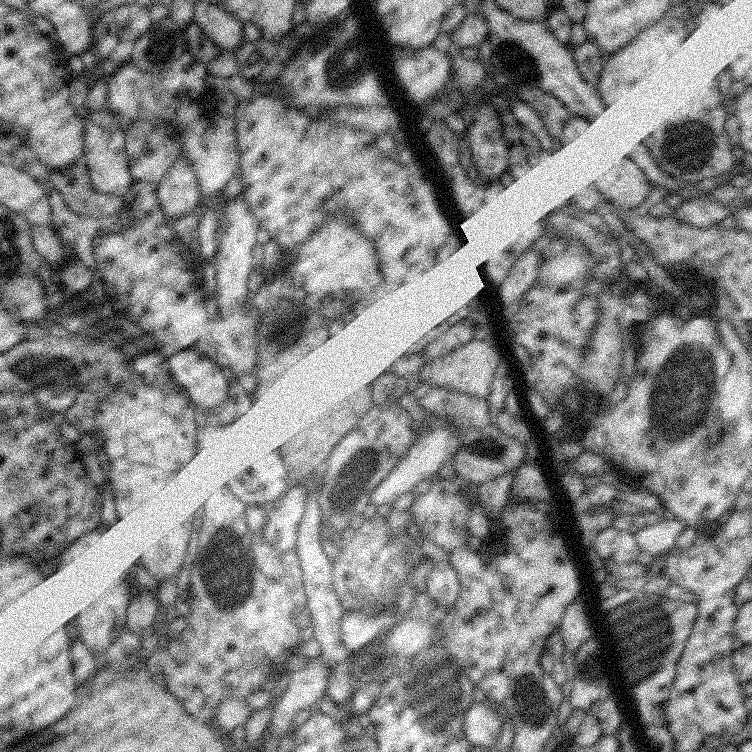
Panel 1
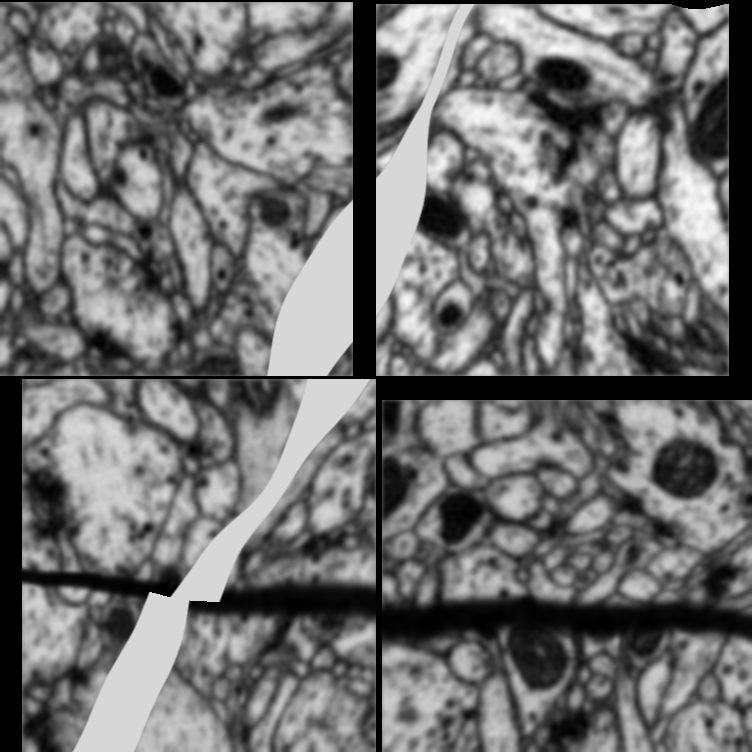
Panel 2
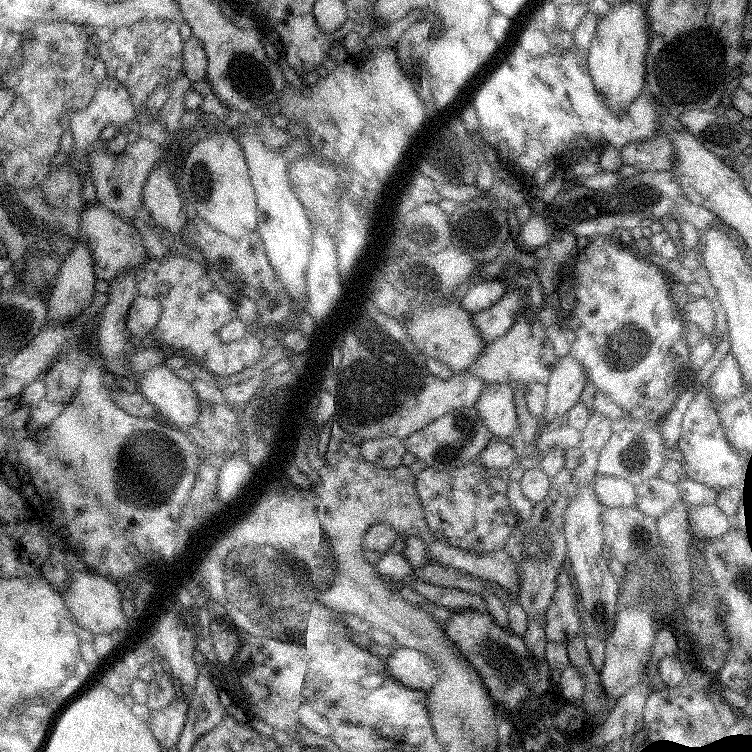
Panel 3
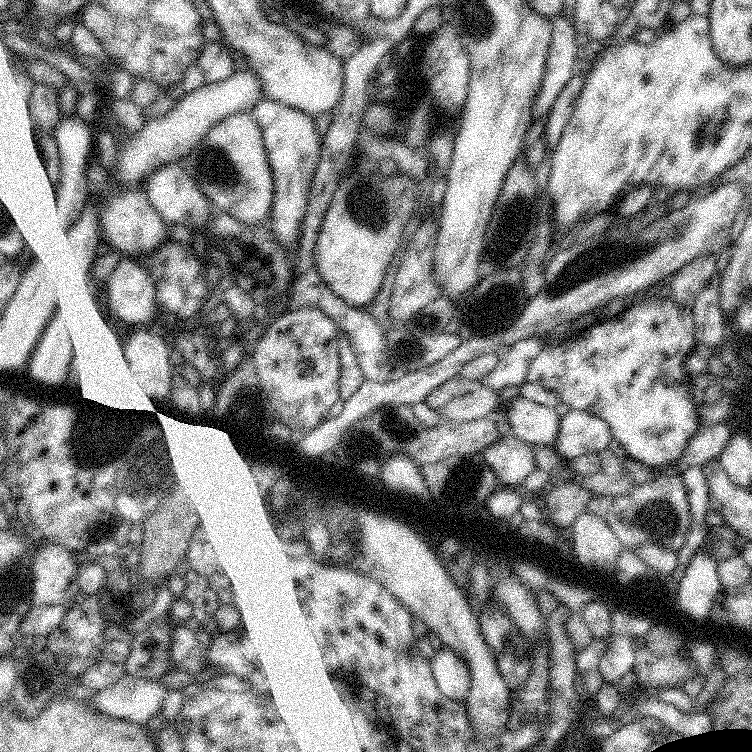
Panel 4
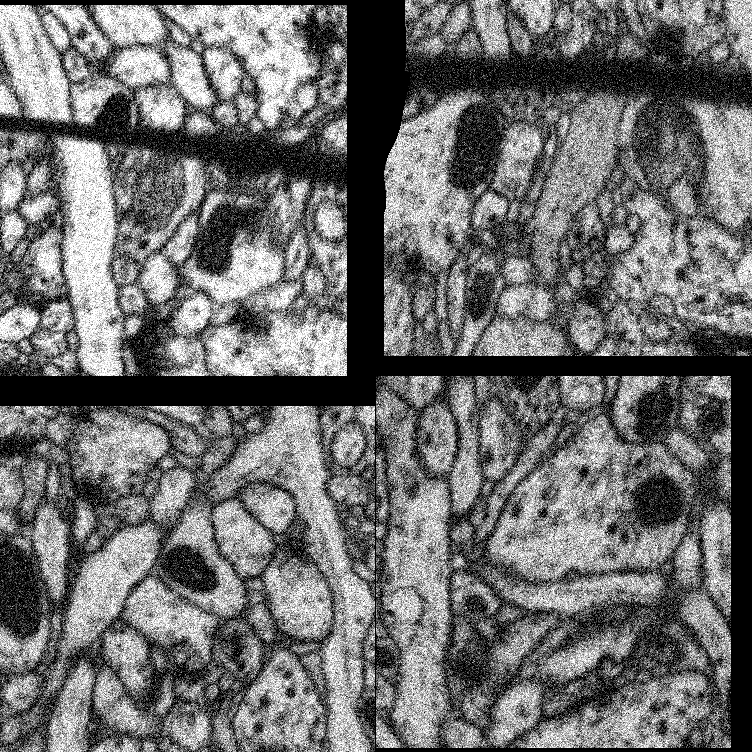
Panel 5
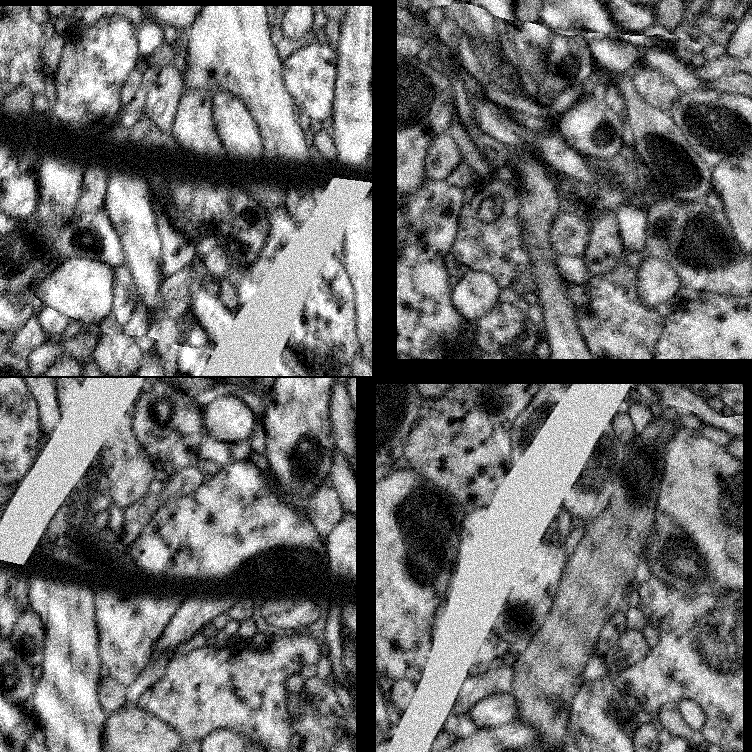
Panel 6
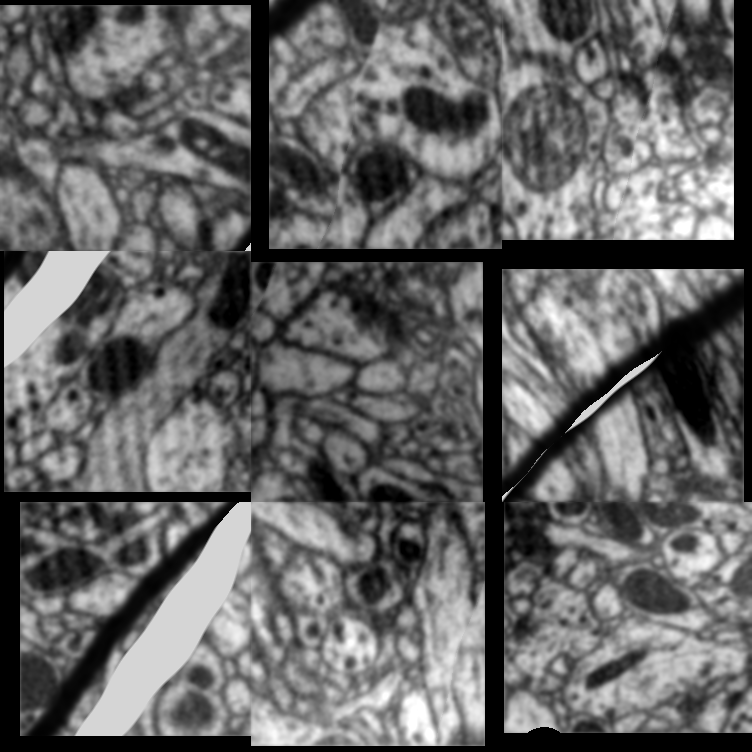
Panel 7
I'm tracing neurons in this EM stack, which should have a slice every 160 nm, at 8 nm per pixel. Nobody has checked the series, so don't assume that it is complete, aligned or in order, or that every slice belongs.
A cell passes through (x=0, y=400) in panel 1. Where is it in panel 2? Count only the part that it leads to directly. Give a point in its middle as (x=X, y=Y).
(x=42, y=406)

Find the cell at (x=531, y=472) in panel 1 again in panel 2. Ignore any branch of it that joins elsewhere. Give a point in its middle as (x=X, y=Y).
(x=515, y=539)

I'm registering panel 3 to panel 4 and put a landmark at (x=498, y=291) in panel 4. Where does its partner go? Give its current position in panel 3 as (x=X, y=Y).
(x=479, y=204)

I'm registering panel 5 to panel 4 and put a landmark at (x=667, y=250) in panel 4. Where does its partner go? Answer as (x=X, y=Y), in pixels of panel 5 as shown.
(x=644, y=624)

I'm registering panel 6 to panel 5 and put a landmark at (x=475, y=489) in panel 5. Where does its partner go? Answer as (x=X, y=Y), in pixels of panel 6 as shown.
(x=102, y=501)

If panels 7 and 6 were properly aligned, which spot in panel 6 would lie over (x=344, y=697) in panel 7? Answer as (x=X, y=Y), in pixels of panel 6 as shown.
(x=415, y=16)

